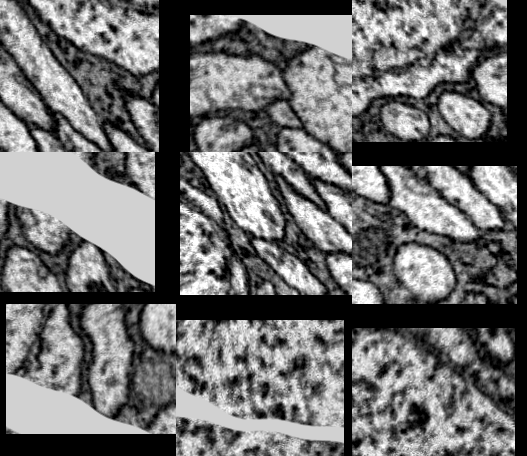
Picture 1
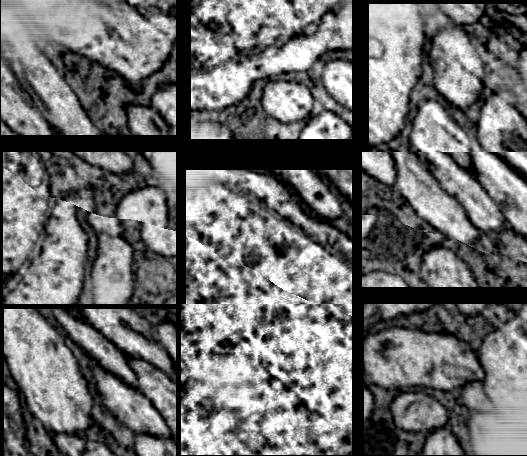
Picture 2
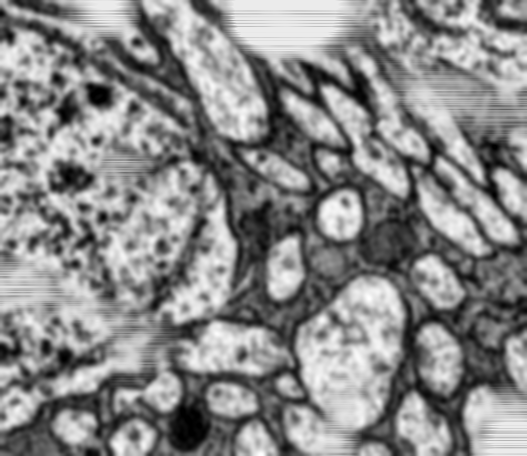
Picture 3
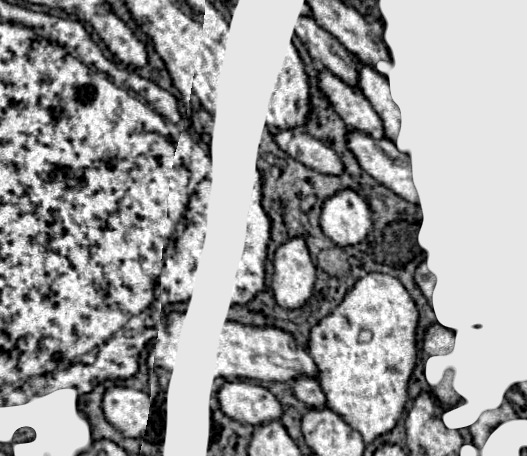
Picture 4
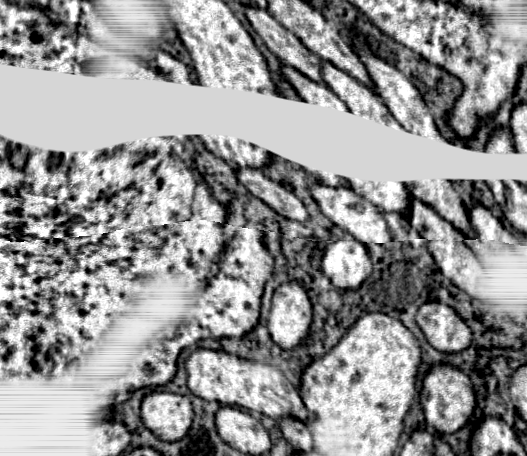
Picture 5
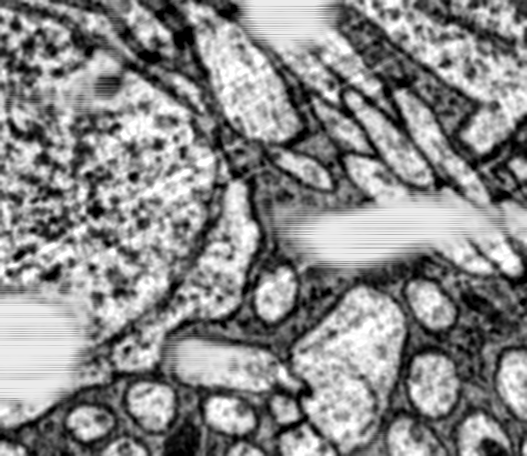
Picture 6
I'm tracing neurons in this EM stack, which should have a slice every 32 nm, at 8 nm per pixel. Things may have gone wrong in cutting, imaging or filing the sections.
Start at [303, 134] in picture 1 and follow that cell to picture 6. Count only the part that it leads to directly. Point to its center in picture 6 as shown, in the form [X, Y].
[303, 450]

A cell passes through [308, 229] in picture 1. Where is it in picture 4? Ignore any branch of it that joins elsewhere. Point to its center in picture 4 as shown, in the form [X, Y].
[356, 109]

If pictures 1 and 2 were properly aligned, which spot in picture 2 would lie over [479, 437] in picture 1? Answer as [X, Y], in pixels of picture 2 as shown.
[310, 282]

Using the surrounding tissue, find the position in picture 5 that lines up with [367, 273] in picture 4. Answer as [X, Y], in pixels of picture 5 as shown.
[364, 313]

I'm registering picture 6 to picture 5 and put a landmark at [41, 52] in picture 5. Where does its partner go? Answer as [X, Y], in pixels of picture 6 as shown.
[58, 65]

